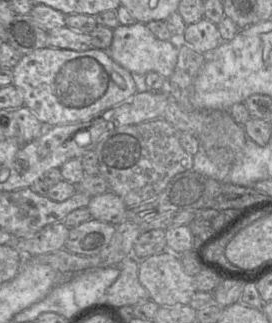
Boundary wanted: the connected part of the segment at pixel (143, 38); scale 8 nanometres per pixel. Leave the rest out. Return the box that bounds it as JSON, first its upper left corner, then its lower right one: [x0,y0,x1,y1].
[108,22,181,79]

